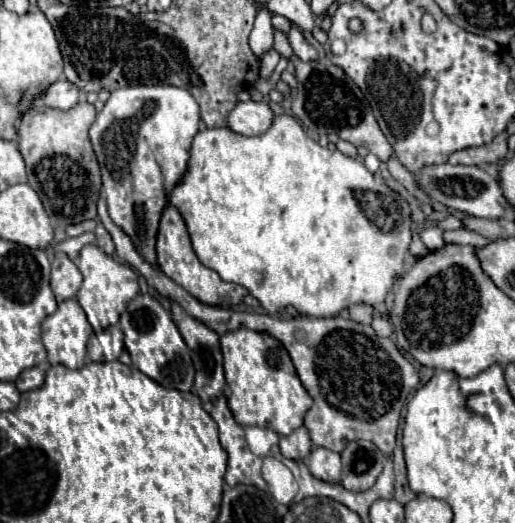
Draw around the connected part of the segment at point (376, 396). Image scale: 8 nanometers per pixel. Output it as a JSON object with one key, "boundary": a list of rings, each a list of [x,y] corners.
{"boundary":[[[104,197],[98,199],[98,217],[114,239],[116,255],[124,259],[128,265],[136,267],[144,275],[148,285],[154,287],[162,297],[168,297],[174,303],[182,305],[182,309],[190,317],[198,319],[218,335],[224,335],[230,329],[246,325],[250,329],[268,331],[272,337],[286,345],[302,385],[314,399],[314,407],[304,417],[304,427],[310,431],[314,445],[322,445],[340,453],[350,439],[370,439],[388,457],[392,455],[402,407],[408,395],[418,387],[420,377],[418,371],[410,365],[410,361],[398,351],[398,347],[390,339],[378,337],[370,325],[356,323],[344,317],[328,317],[334,321],[316,317],[292,317],[284,321],[270,315],[236,313],[230,309],[204,305],[198,299],[194,299],[188,291],[184,291],[180,285],[176,285],[170,277],[166,277],[158,267],[150,265],[134,249],[132,239],[110,219]]]}

